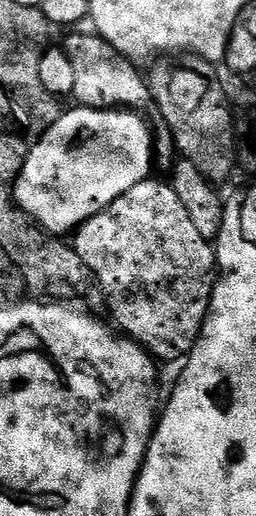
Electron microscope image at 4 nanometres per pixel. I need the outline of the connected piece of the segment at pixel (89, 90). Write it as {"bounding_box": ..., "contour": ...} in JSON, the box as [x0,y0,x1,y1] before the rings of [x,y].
{"bounding_box":[62,30,153,110],"contour":[[[76,30],[68,41],[62,44],[64,52],[74,65],[74,90],[72,96],[77,105],[86,108],[118,108],[121,110],[144,110],[147,104],[153,103],[152,92],[147,79],[135,63],[127,60],[110,42],[93,34],[91,31]]]}

